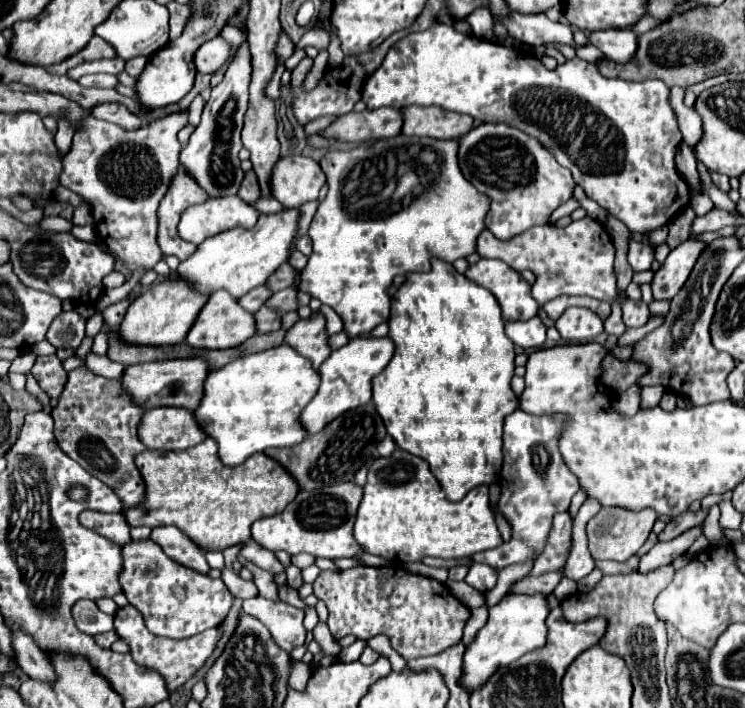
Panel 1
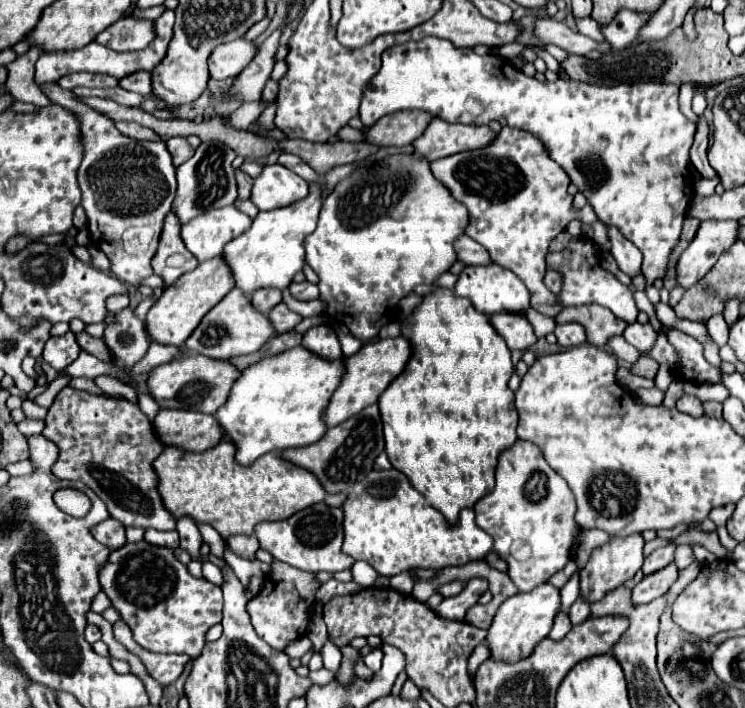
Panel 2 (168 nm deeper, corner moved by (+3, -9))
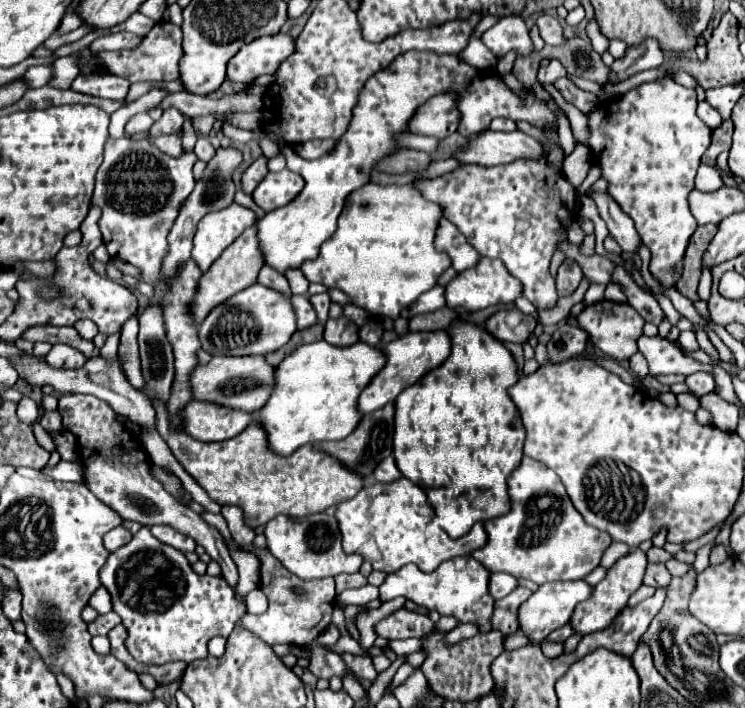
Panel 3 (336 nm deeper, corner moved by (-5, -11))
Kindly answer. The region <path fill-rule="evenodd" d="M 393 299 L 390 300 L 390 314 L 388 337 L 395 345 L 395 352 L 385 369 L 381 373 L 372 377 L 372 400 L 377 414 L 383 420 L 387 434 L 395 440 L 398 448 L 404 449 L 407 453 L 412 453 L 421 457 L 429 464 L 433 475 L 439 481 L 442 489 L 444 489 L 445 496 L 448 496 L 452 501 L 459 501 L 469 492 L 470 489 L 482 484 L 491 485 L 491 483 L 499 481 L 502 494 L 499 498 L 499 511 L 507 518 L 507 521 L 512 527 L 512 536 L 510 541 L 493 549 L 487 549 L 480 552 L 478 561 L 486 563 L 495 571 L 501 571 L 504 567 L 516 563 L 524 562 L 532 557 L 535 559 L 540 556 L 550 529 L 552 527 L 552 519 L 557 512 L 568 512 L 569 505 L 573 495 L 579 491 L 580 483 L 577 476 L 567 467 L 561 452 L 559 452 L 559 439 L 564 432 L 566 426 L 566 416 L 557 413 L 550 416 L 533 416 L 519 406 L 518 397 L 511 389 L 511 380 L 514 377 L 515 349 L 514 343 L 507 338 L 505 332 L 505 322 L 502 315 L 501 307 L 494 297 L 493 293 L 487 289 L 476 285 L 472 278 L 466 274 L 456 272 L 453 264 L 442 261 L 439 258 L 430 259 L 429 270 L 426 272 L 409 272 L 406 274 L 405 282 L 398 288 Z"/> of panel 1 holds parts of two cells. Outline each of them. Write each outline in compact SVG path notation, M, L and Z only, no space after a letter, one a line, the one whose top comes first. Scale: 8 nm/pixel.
M439 258L430 259L429 270L426 272L409 272L406 274L405 282L398 288L393 299L390 300L390 314L388 337L395 345L395 352L385 369L372 377L372 400L377 414L383 420L387 434L395 440L398 448L404 449L421 457L429 464L433 475L439 481L445 496L452 501L459 501L469 492L470 489L482 484L491 485L499 481L502 468L502 430L504 419L513 413L519 406L518 397L511 389L511 380L514 377L515 349L514 343L507 338L505 322L501 307L493 293L476 285L472 278L466 274L456 272L453 264L442 261Z
M518 406L513 413L504 419L502 430L502 468L500 471L500 486L502 490L499 498L499 511L507 518L512 527L510 541L493 549L480 552L478 561L486 563L495 571L501 571L504 567L524 562L532 557L540 556L550 529L552 519L557 512L568 512L573 495L579 491L580 483L577 476L567 467L561 452L559 452L559 439L566 426L566 416L557 413L550 416L533 416Z

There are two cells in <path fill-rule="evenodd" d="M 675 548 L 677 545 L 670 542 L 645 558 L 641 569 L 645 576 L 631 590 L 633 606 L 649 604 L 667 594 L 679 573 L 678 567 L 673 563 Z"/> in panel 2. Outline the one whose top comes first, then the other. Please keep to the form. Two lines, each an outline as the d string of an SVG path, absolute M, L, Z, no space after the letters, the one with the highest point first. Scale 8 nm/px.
M670 542L667 546L654 550L654 552L646 557L643 562L641 569L642 572L644 572L643 574L645 576L654 574L654 572L665 568L670 563L673 563L675 548L677 548L677 545Z
M670 563L654 574L644 576L643 580L631 590L631 602L633 606L641 606L653 602L657 598L664 597L678 578L678 567Z

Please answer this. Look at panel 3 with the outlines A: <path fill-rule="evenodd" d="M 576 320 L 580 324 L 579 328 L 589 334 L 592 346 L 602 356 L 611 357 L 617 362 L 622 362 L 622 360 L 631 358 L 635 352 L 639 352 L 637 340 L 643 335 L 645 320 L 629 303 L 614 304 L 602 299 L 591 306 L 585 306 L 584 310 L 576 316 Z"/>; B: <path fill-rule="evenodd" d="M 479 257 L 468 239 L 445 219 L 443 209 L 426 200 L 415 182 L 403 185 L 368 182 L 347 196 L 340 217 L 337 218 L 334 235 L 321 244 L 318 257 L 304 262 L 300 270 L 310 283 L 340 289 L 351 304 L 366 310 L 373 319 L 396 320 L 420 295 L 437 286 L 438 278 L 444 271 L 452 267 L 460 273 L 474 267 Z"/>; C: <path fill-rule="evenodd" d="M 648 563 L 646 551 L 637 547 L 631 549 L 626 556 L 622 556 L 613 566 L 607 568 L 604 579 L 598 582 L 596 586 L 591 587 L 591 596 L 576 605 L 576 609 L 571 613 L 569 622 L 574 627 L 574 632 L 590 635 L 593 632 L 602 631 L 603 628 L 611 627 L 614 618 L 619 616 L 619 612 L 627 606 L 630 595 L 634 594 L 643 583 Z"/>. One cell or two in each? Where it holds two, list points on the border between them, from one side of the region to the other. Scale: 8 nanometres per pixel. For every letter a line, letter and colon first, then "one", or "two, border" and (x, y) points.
A: one
B: two, border (444, 219), (438, 223), (434, 231), (434, 245), (449, 257), (451, 266)
C: one

